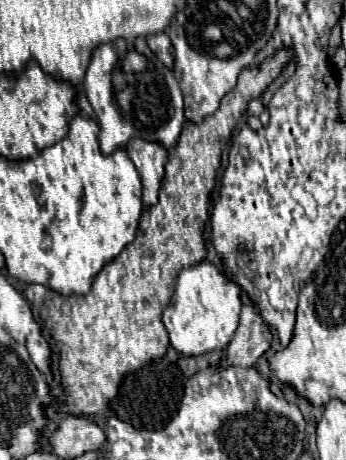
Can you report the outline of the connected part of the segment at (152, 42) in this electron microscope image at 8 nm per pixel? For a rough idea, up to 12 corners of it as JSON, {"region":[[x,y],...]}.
{"region":[[166,32],[150,36],[148,46],[166,64],[174,66],[174,48]]}

